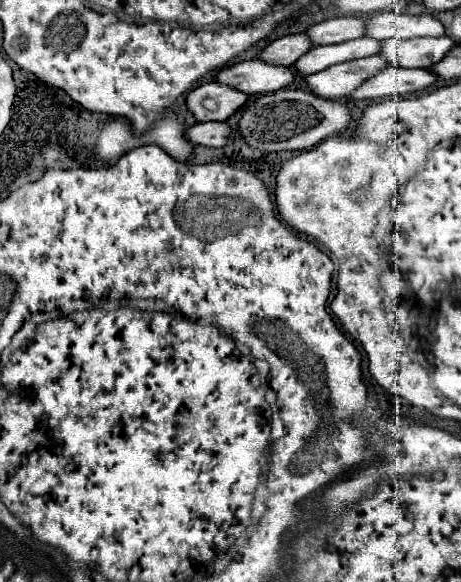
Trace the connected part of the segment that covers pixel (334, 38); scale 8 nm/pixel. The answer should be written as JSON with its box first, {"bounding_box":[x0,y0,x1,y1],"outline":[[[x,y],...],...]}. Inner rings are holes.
{"bounding_box":[305,16,365,44],"outline":[[[341,16],[313,24],[307,28],[305,34],[311,36],[311,44],[339,44],[365,36],[365,24],[363,18]]]}

